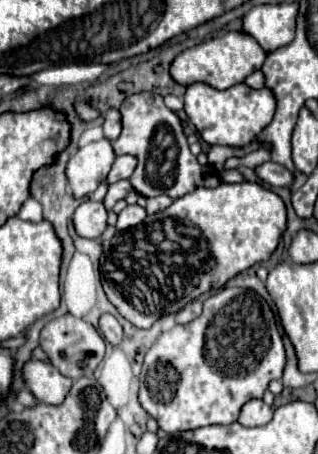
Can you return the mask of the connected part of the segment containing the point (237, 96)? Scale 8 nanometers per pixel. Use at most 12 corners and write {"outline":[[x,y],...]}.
{"outline":[[191,83],[185,113],[209,145],[243,147],[275,113],[269,87]]}

